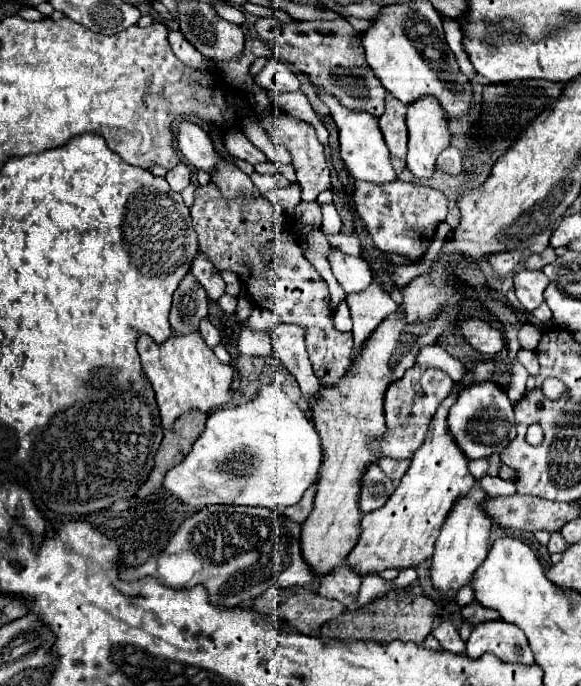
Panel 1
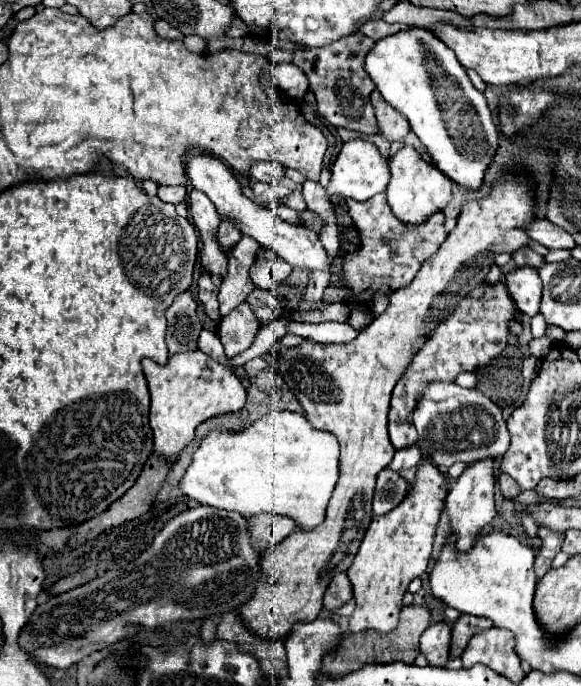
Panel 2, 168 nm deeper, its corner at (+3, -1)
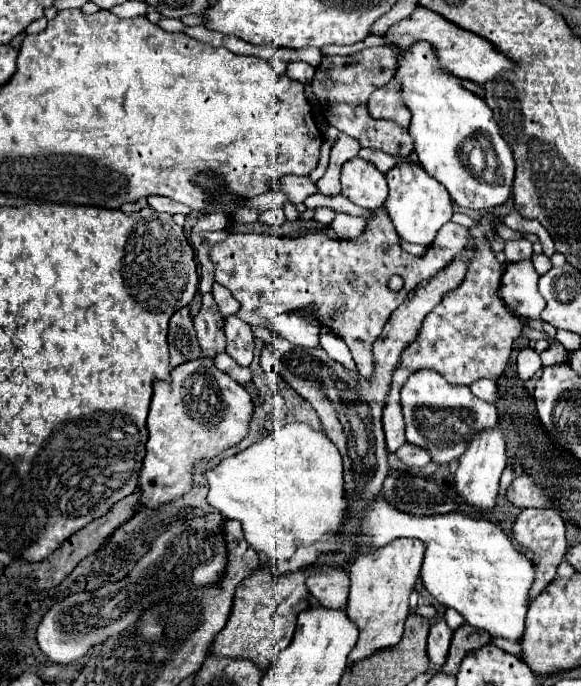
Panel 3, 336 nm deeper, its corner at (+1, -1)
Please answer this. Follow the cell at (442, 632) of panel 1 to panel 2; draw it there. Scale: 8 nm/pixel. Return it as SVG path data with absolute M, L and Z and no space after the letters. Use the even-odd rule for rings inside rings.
M432 623L420 639L420 651L426 655L430 665L444 667L450 659L450 625L448 623Z

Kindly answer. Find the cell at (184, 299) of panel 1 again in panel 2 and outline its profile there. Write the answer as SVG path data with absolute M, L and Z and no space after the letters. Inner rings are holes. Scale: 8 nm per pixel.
M184 291L174 299L174 303L166 309L166 319L166 343L170 353L196 349L196 339L202 331L202 323L196 315L196 301L190 291Z

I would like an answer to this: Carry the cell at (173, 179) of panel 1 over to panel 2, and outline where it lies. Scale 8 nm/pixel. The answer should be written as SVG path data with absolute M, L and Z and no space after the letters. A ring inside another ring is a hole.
M160 185L158 197L166 203L180 203L186 199L186 187L184 185Z

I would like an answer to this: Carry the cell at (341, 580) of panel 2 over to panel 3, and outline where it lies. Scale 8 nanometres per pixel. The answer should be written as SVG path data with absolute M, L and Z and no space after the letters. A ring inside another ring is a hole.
M324 569L310 573L306 579L308 591L330 609L344 609L350 591L350 579L344 569Z

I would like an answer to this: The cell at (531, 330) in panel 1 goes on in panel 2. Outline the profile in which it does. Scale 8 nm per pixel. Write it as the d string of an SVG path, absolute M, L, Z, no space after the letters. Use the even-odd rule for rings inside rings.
M538 337L538 339L532 339L530 343L528 343L528 349L530 349L530 353L534 355L534 357L546 357L548 355L548 351L550 351L550 347L552 347L552 341L548 339L548 337Z

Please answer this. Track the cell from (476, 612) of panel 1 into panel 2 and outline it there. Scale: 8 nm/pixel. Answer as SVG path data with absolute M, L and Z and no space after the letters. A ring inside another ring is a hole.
M460 615L460 619L452 627L452 645L450 645L450 657L460 657L466 649L472 635L492 627L492 621L486 617L474 617L474 615Z

